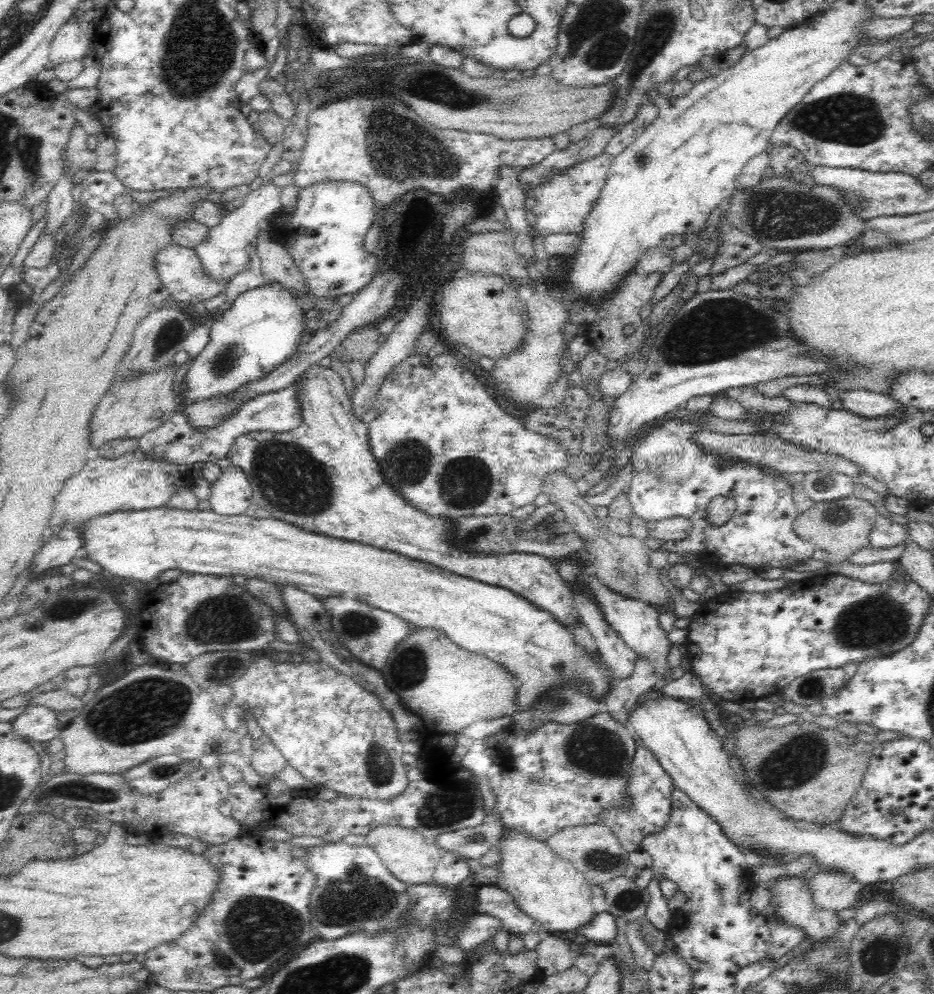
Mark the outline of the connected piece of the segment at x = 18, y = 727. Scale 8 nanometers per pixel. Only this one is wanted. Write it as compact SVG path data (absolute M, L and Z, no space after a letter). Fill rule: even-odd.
M31 706L10 722L16 735L22 739L46 746L49 741L59 738L56 715L44 706Z

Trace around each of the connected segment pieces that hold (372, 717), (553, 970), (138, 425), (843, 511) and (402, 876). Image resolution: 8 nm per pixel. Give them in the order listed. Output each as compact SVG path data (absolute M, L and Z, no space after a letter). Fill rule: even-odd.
M277 655L267 658L261 657L258 660L252 661L250 666L244 671L244 674L240 678L237 678L236 682L233 682L230 686L233 692L232 697L226 704L220 706L220 717L222 717L225 727L228 730L235 731L243 721L246 722L248 717L254 717L256 724L262 729L263 734L266 734L266 737L268 737L266 741L270 741L280 751L287 766L294 767L294 769L298 770L311 783L325 786L333 795L340 793L346 797L362 797L372 800L390 800L396 798L408 786L407 772L401 761L403 746L399 742L399 734L397 733L392 715L382 706L380 699L375 693L364 690L363 686L354 682L348 675L342 674L339 670L332 668L327 662L322 660L313 662L303 660L299 663L292 663L286 660L279 660Z
M542 935L541 941L536 946L537 969L542 978L548 978L571 968L576 954L562 939L554 936Z
M170 364L164 371L155 372L152 374L136 375L124 380L124 382L114 382L110 386L110 390L102 396L100 404L94 408L92 416L90 416L90 422L88 430L88 441L90 441L91 455L95 456L98 450L107 442L114 439L125 439L134 438L139 440L140 437L144 436L144 433L150 432L159 426L162 426L169 417L178 411L179 399L174 397L172 393L172 382L174 382L176 365Z
M855 496L818 503L813 502L806 511L798 512L792 529L804 541L809 541L816 548L824 548L829 559L844 562L850 554L870 545L869 535L879 516L876 510L874 504Z
M379 826L365 836L364 844L376 851L384 866L406 886L430 883L436 865L440 862L442 850L429 837L414 829L400 826Z

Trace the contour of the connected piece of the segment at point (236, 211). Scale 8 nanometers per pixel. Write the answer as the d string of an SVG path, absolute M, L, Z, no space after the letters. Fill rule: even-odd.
M265 181L257 190L250 191L243 199L243 204L238 208L228 208L222 214L221 221L209 228L194 251L201 261L204 273L216 281L228 282L233 276L250 268L250 253L255 248L257 241L256 225L276 215L280 209L281 190Z

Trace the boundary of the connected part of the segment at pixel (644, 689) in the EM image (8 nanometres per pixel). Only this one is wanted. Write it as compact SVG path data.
M637 656L634 670L628 678L616 680L611 686L605 702L604 709L620 724L628 722L628 712L641 697L652 693L654 683L658 682L654 667L647 658Z

